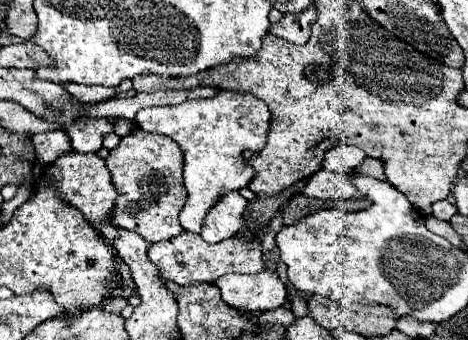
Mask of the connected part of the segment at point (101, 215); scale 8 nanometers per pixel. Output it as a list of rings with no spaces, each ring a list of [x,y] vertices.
[[[67,152],[67,154],[59,156],[53,164],[49,164],[45,168],[45,172],[43,172],[43,176],[41,176],[37,186],[45,184],[47,180],[53,180],[55,186],[59,188],[59,194],[63,196],[63,200],[67,200],[69,204],[79,208],[89,222],[95,222],[95,226],[101,230],[101,234],[107,240],[117,236],[117,228],[109,222],[109,214],[111,214],[113,204],[115,204],[117,190],[111,184],[111,176],[109,176],[109,170],[105,166],[105,160],[101,160],[97,154]]]

